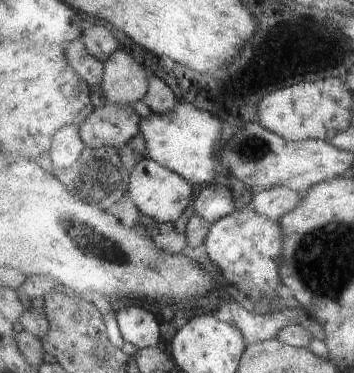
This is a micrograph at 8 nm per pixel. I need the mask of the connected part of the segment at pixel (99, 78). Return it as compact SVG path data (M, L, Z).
M82 39L74 41L68 47L68 61L70 65L90 83L90 85L102 86L106 79L106 63L96 61L94 55L88 53Z

